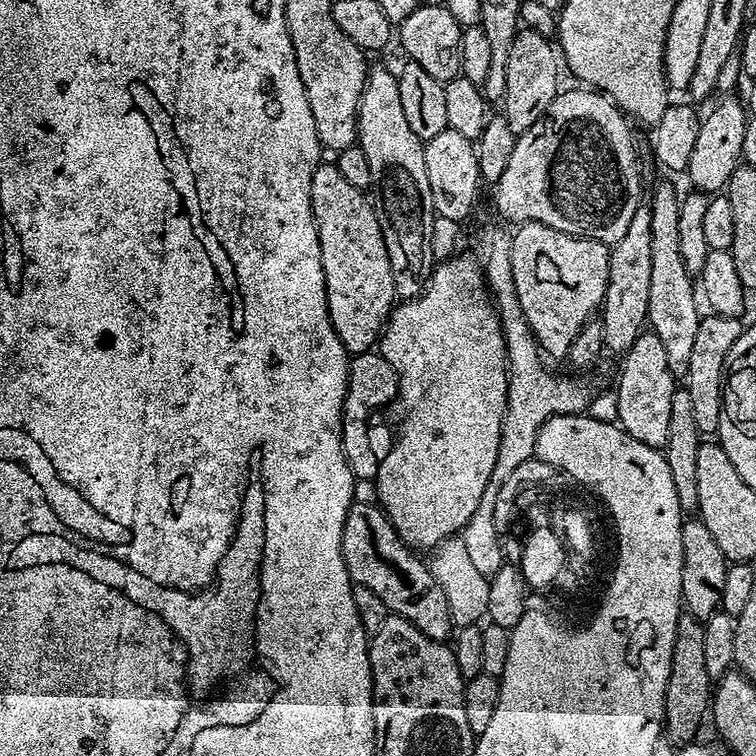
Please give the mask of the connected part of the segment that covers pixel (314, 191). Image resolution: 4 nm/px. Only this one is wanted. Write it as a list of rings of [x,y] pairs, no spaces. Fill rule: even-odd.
[[[332,162],[317,164],[310,194],[322,254],[328,317],[349,354],[373,351],[398,300],[375,207],[369,197],[364,197],[367,195],[342,178]]]

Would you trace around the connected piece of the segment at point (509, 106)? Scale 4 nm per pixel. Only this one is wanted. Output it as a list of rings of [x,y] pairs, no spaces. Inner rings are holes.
[[[527,27],[517,31],[506,62],[506,90],[502,101],[502,115],[510,122],[510,130],[517,134],[524,132],[548,112],[550,102],[554,102],[561,87],[556,60],[558,64],[557,51],[549,39]]]

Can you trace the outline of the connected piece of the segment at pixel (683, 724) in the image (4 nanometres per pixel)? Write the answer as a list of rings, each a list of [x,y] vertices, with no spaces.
[[[681,614],[678,618],[678,626],[676,627],[676,637],[674,638],[674,654],[670,658],[670,678],[666,682],[666,698],[664,699],[664,726],[662,729],[663,735],[666,737],[667,743],[672,746],[685,746],[687,744],[693,743],[697,739],[696,731],[700,728],[700,723],[706,720],[706,717],[710,712],[710,701],[714,695],[713,683],[709,680],[706,674],[706,657],[705,657],[705,644],[702,642],[704,637],[704,627],[699,622],[693,619],[692,616],[687,614]]]

